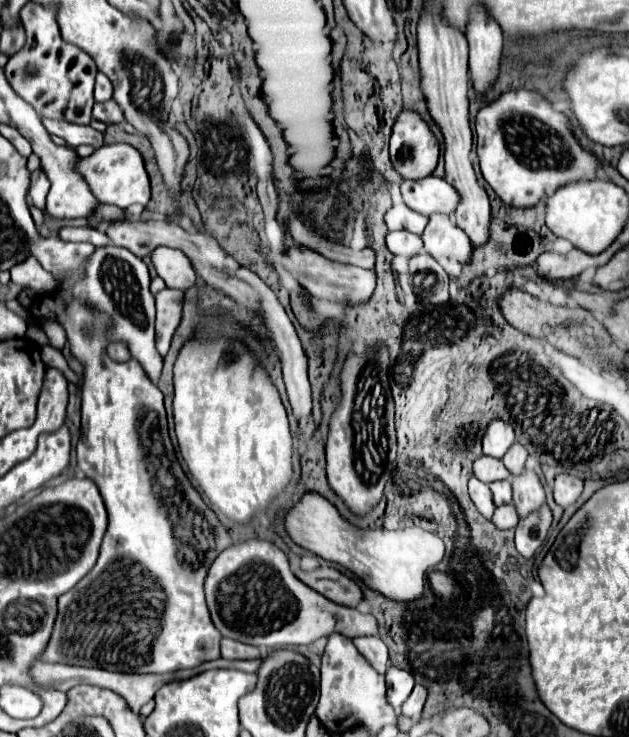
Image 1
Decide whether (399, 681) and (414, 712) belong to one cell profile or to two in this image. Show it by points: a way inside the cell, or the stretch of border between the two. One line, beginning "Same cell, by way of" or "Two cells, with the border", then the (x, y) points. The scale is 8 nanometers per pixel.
Two cells, with the border (399, 710), (402, 708), (405, 700), (411, 695), (416, 683)

